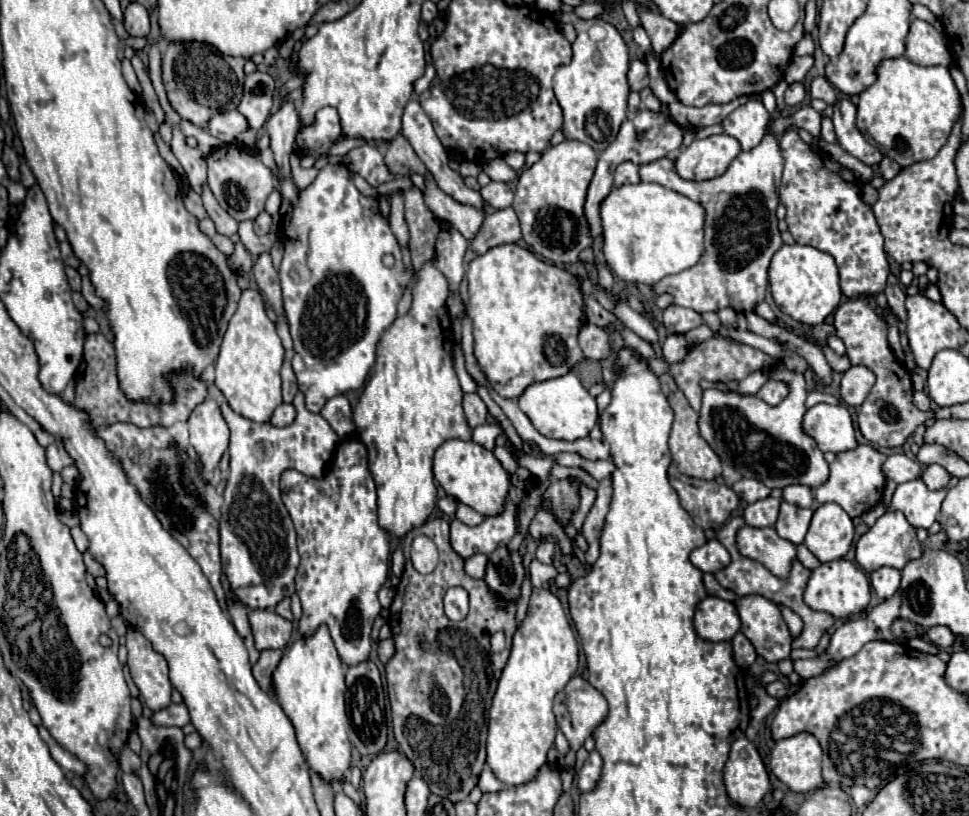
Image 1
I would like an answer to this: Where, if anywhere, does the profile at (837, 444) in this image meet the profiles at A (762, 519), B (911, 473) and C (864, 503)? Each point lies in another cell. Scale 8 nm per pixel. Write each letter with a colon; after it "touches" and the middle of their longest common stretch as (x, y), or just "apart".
A: apart
B: apart
C: touches (847, 450)

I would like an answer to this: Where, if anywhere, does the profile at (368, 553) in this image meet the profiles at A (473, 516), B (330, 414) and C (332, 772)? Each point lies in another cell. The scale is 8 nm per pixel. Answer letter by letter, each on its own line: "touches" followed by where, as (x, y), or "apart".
A: apart
B: touches (347, 436)
C: touches (331, 638)

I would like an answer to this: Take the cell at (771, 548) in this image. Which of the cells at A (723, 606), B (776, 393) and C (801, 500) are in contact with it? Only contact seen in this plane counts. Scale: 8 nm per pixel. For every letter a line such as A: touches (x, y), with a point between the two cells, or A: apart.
A: apart
B: apart
C: apart

